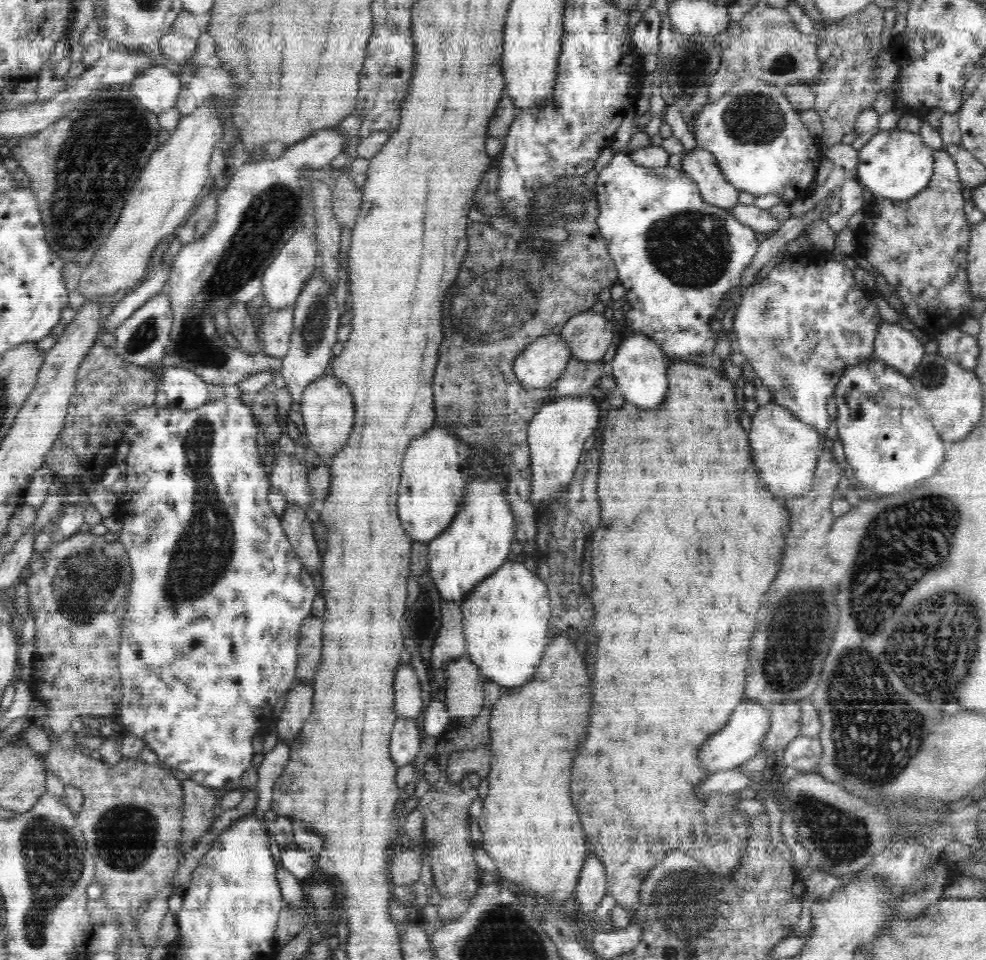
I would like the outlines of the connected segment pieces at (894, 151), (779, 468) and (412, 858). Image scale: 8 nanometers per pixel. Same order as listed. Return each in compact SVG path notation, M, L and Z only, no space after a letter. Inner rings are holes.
M893 130L874 132L858 150L857 179L879 199L908 200L926 189L931 182L935 165L935 150L926 146L919 133Z
M772 402L761 406L751 418L748 435L751 458L756 466L760 466L760 470L764 470L764 482L772 486L772 494L786 500L806 494L810 490L823 441L818 430Z
M398 844L398 848L392 850L392 866L389 871L392 884L407 886L418 881L422 868L421 860L421 853L406 849L402 844Z

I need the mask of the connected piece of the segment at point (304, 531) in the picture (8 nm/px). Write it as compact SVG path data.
M288 506L280 517L282 528L292 545L292 550L300 558L304 568L310 573L322 573L322 548L313 535L312 521L306 517L304 509Z

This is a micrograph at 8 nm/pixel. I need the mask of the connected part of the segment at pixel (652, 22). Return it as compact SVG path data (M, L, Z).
M652 8L644 11L643 19L632 30L632 40L636 54L641 57L646 54L658 54L658 33L660 32L660 12Z

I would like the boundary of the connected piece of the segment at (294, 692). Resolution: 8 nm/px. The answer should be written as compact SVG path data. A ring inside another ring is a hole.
M298 682L287 693L286 700L276 725L278 739L293 744L293 740L302 734L305 720L312 710L313 686Z

